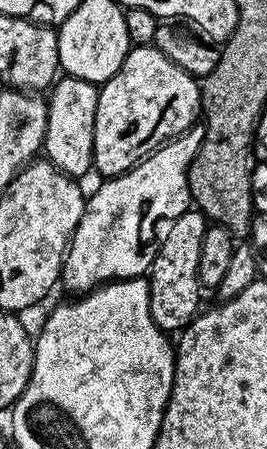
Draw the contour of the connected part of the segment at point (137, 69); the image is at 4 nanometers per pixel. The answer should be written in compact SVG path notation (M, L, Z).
M137 45L129 48L122 67L109 81L99 86L98 111L94 115L94 159L95 172L101 178L117 177L129 173L139 161L149 157L166 141L179 137L197 124L201 116L200 108L201 82L191 77L182 67L178 67L160 49L152 45Z

